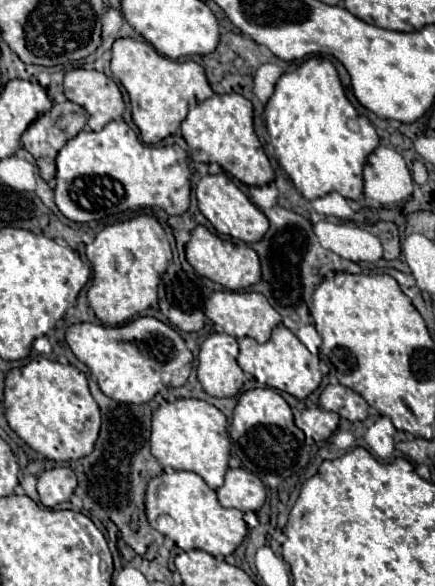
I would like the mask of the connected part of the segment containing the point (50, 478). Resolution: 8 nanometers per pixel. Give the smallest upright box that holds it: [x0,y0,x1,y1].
[37,467,77,507]

